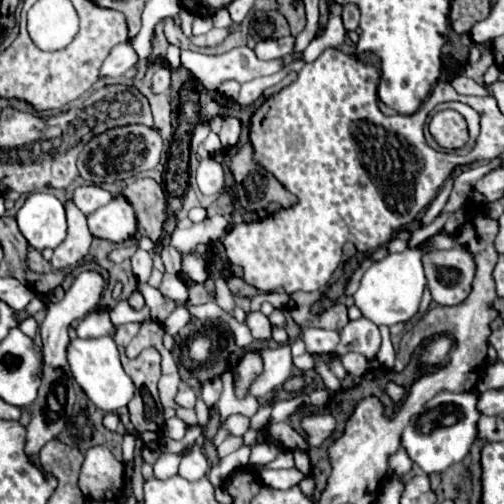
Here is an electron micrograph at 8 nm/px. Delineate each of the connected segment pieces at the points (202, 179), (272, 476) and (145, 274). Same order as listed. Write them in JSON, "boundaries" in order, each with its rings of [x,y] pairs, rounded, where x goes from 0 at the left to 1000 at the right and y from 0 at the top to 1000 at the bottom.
{"boundaries":[[[[411,310],[395,321],[391,333],[391,369],[399,385],[431,385],[442,377],[442,329],[423,313]]],[[[573,929],[573,933],[526,933],[526,937],[518,937],[518,956],[526,964],[558,968],[558,972],[569,972],[569,968],[593,960],[601,948],[605,948],[605,940],[597,933],[589,933],[589,929]]],[[[272,492],[272,500],[264,504],[260,512],[260,524],[264,524],[264,540],[272,548],[276,560],[292,560],[296,556],[296,544],[300,544],[300,532],[304,532],[304,516],[300,516],[300,504]]]]}

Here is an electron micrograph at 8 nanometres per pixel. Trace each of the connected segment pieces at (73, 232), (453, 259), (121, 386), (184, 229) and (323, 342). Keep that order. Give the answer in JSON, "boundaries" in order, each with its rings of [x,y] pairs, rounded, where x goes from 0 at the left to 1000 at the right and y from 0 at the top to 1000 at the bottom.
{"boundaries":[[[[145,397],[129,401],[133,421],[133,472],[109,492],[101,524],[105,532],[129,532],[129,528],[153,528],[181,488],[181,460],[173,452],[169,425],[149,409]]],[[[903,488],[891,496],[851,496],[835,516],[847,567],[867,603],[899,607],[923,595],[942,540],[938,512],[923,492]]],[[[204,667],[204,671],[188,671],[188,675],[141,671],[137,687],[133,687],[133,714],[137,714],[149,758],[196,813],[228,817],[240,806],[252,806],[252,798],[264,790],[268,766],[240,726],[236,694],[228,687],[224,667]]],[[[437,427],[425,429],[421,433],[411,431],[397,442],[383,444],[383,442],[369,442],[369,435],[359,437],[351,442],[349,452],[345,456],[345,492],[355,498],[373,498],[385,496],[387,490],[401,482],[401,484],[417,484],[419,478],[425,480],[442,468],[452,450],[450,437]]],[[[605,651],[601,679],[613,702],[641,702],[641,698],[665,694],[665,687],[673,683],[673,663],[657,655],[637,655],[637,651]]]]}

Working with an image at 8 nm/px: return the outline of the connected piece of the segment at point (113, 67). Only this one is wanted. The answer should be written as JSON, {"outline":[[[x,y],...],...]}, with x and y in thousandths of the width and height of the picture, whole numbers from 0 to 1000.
{"outline":[[[248,83],[248,87],[232,87],[216,111],[208,115],[200,139],[196,139],[196,155],[224,155],[224,151],[240,151],[248,139],[264,135],[272,127],[272,107],[268,99]]]}

